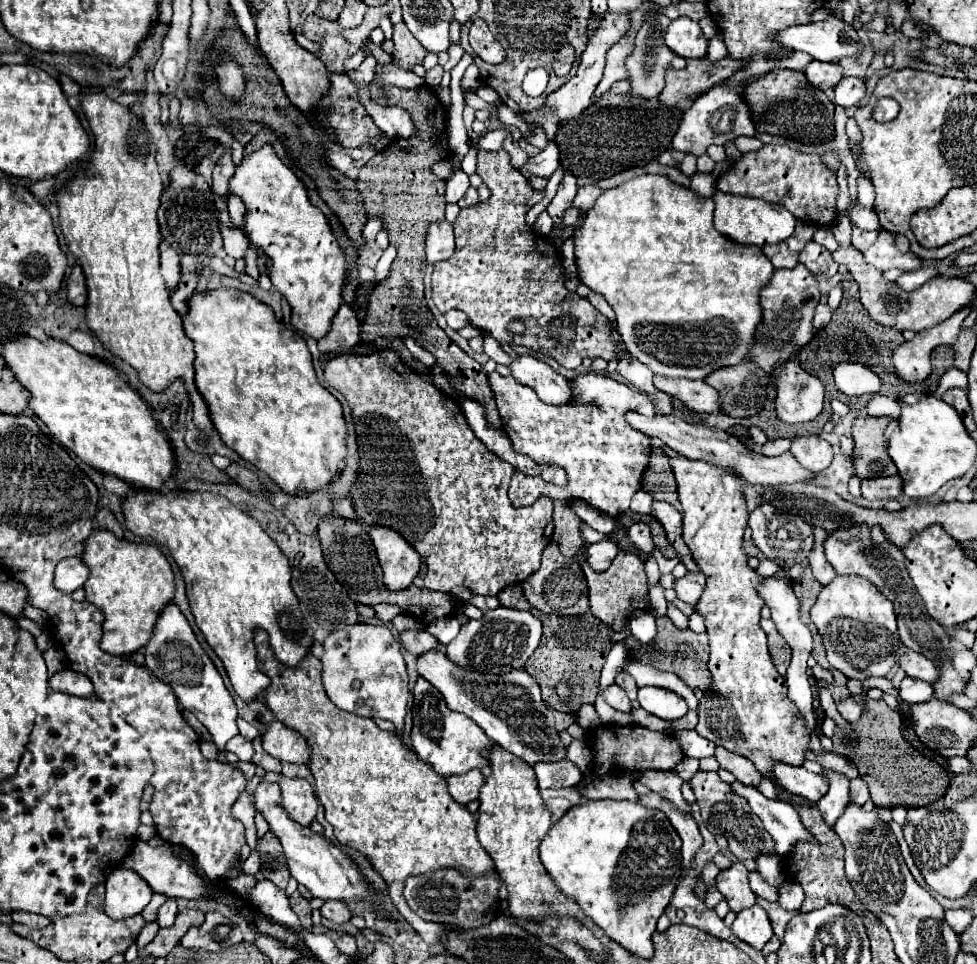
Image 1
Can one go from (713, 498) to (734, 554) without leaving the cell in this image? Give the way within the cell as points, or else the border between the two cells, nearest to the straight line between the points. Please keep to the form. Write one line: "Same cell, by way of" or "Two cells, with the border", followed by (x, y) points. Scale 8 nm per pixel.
Same cell, by way of (727, 532)

